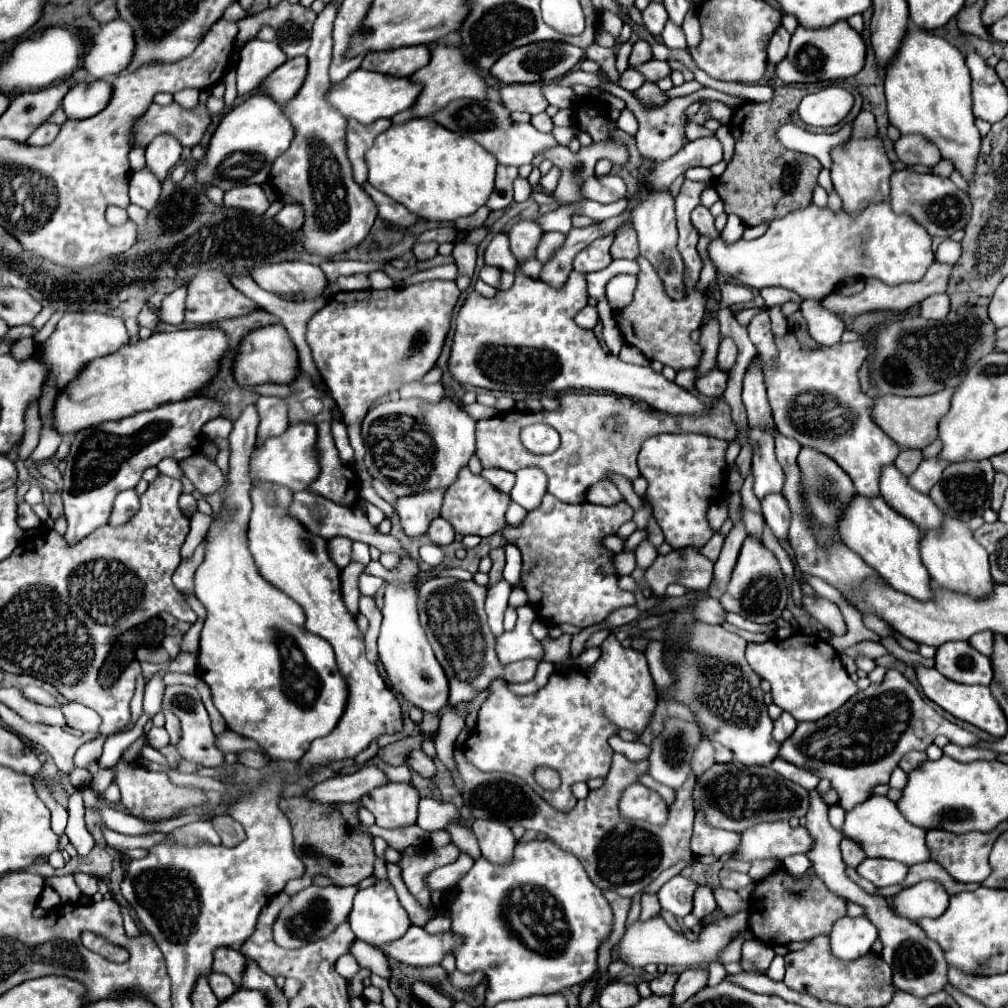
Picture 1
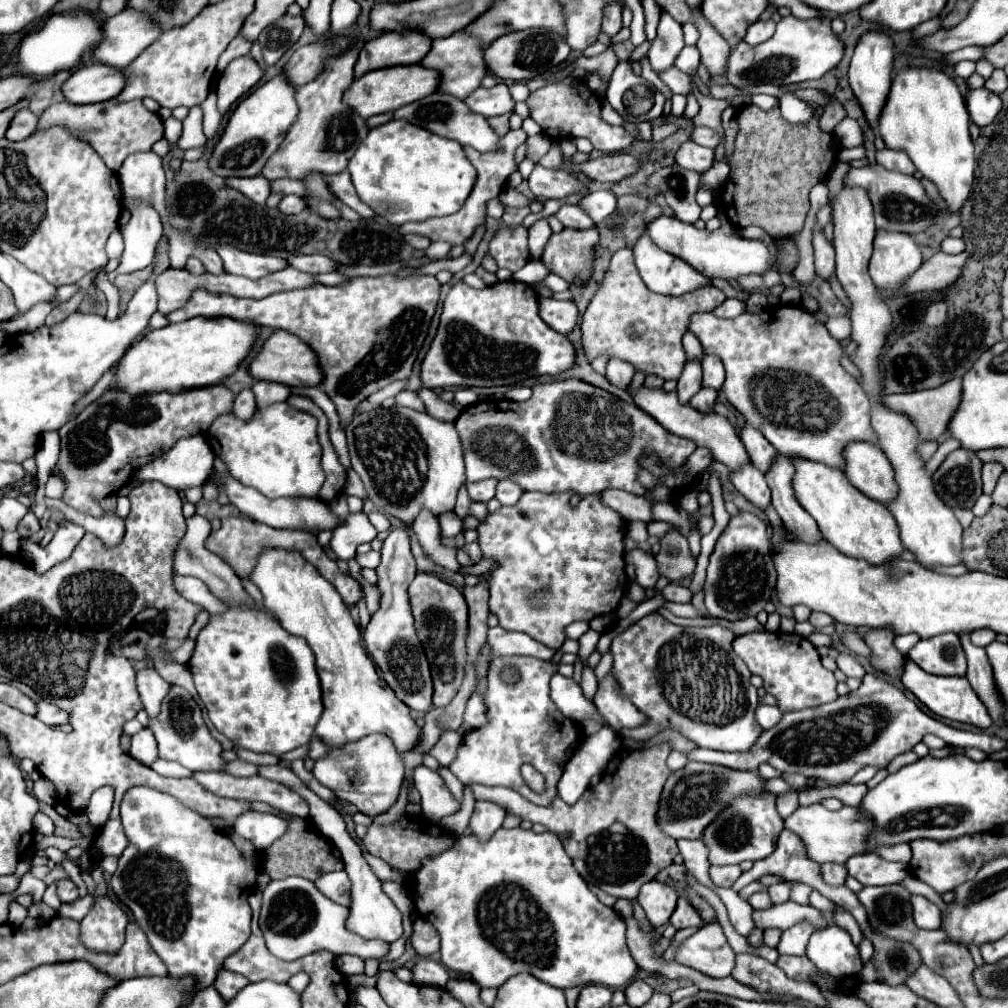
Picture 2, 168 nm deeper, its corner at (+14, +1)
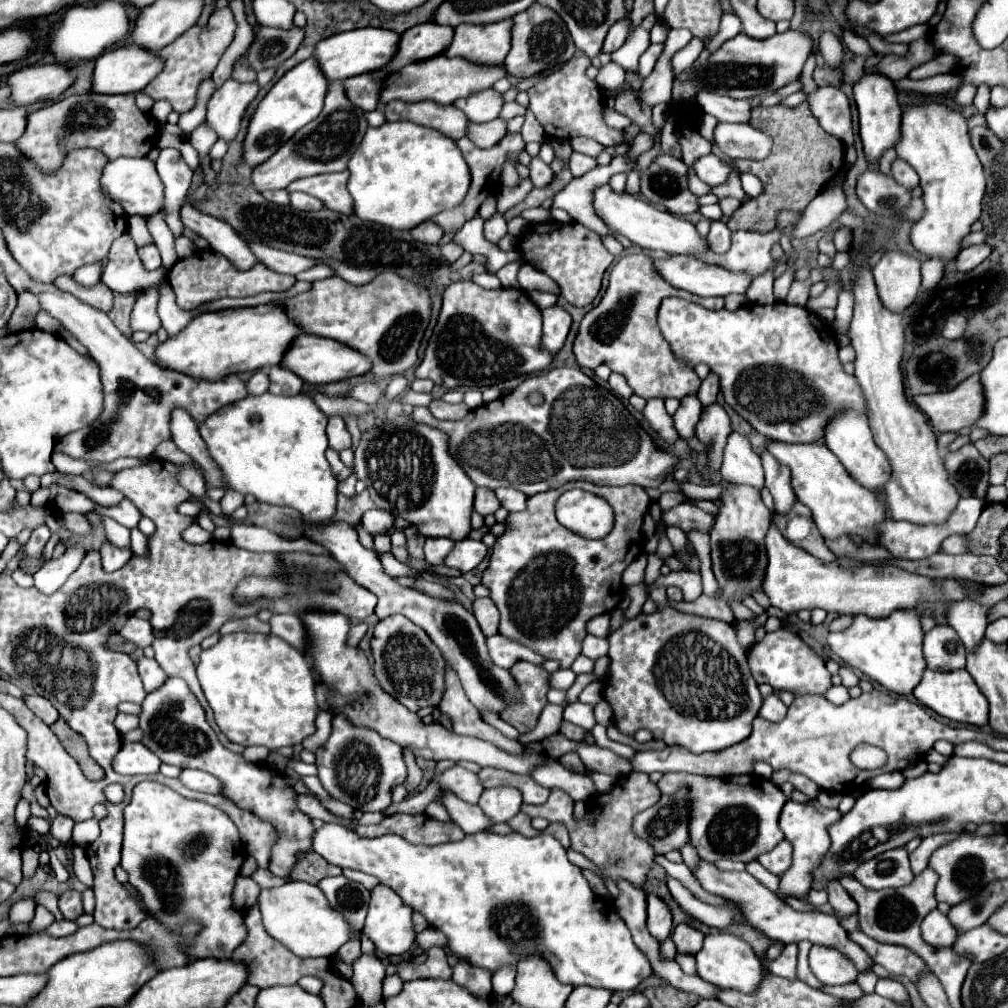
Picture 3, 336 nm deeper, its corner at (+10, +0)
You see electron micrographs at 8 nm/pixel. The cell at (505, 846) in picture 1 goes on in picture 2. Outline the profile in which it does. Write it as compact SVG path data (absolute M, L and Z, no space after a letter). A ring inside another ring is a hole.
M476 801L476 807L474 807L472 819L470 819L470 829L482 841L490 839L492 833L502 827L504 817L506 817L504 807L496 805L496 803L488 803L488 801Z

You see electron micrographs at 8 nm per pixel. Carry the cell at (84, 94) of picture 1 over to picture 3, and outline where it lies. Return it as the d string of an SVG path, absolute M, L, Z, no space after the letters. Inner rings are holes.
M124 44L116 50L104 52L100 58L96 58L94 76L92 76L92 92L96 94L130 94L140 92L148 82L152 82L158 72L162 70L164 62L148 50L142 50L134 44Z

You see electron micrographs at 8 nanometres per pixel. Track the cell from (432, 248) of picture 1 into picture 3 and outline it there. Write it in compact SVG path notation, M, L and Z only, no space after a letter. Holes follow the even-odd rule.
M430 220L418 224L416 228L410 230L414 240L420 240L422 244L438 244L438 240L442 238L444 232L440 232L440 228L436 228L436 224L432 224Z

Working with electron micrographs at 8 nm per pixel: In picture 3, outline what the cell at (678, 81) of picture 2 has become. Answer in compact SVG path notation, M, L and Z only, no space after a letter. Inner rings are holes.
M700 90L694 98L702 112L712 114L720 122L750 122L750 100L732 100L706 90Z

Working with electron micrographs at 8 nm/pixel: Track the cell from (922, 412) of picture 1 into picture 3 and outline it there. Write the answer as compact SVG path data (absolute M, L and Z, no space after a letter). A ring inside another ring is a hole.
M978 376L966 378L952 390L914 396L912 400L928 416L934 432L938 434L958 432L964 426L972 426L984 408Z

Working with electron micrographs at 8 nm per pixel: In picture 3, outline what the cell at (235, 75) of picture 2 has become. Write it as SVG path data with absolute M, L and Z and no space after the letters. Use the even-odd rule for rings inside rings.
M230 78L212 94L206 120L220 138L230 142L238 134L242 116L248 104L256 98L258 90L258 82L238 82Z

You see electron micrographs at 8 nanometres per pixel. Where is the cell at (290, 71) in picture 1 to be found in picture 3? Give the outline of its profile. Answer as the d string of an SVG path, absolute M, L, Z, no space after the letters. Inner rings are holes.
M362 28L352 32L340 32L336 36L328 36L320 40L314 48L314 60L318 62L322 74L328 80L346 80L350 76L358 76L388 64L388 56L396 52L396 40L400 36L392 30L376 30L376 28Z

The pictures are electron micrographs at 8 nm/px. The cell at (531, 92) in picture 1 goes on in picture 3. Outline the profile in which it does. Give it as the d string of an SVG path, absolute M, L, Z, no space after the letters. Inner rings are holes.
M486 88L468 98L460 98L454 104L468 116L470 122L490 122L498 118L504 106L504 98L494 88Z

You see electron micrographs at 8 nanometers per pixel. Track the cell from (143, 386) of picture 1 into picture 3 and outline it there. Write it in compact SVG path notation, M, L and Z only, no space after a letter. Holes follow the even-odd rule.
M262 304L254 308L226 308L218 312L198 314L182 332L170 336L154 350L156 362L166 370L176 370L200 380L220 380L230 374L254 372L262 366L276 366L294 336L300 330L284 316L276 304Z

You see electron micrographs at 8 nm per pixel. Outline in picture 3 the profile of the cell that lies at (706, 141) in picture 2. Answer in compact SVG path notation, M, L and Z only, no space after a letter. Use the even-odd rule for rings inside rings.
M718 122L714 128L714 144L730 158L764 160L770 152L770 136L758 132L750 124Z

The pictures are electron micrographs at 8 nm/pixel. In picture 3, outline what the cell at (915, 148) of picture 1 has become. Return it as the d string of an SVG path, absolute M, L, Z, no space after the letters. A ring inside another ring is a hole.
M896 158L896 160L892 162L892 176L894 176L896 182L904 184L906 188L914 188L914 186L918 184L918 174L916 174L916 170L914 170L908 162L904 162L904 160L900 160L900 158Z

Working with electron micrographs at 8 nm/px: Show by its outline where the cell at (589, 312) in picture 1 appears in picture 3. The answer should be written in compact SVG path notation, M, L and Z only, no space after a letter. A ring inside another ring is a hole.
M554 304L542 310L542 318L544 318L542 344L546 350L552 350L556 354L564 346L564 340L570 332L572 316L560 304Z

